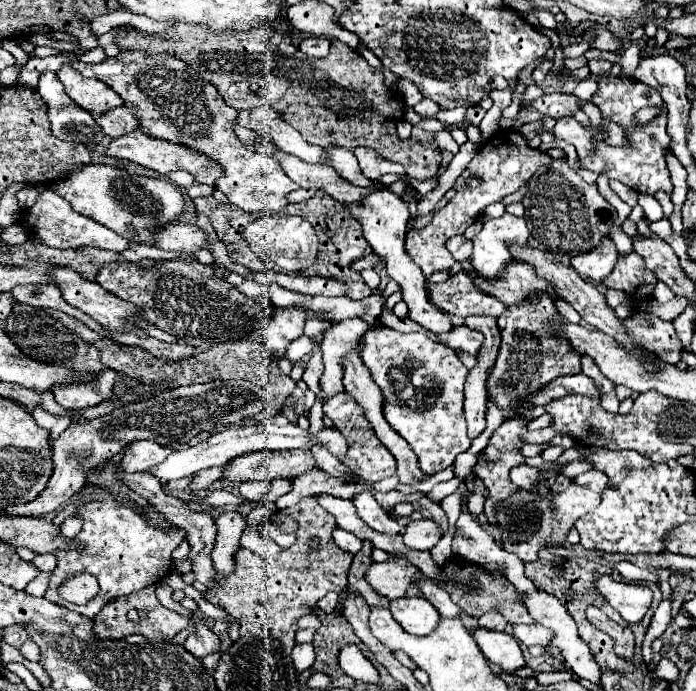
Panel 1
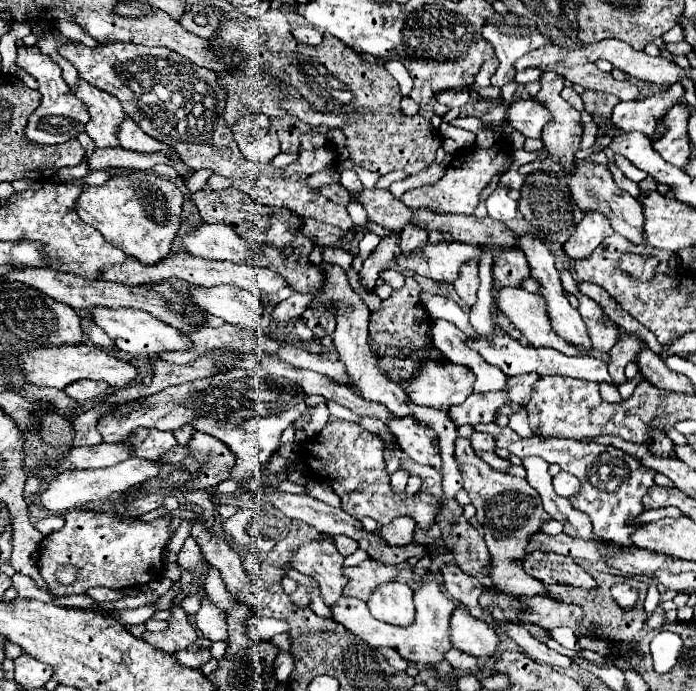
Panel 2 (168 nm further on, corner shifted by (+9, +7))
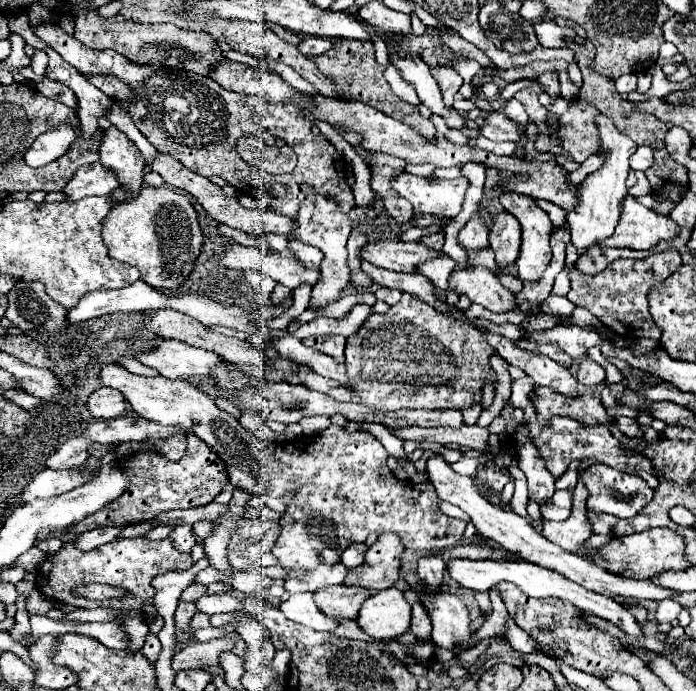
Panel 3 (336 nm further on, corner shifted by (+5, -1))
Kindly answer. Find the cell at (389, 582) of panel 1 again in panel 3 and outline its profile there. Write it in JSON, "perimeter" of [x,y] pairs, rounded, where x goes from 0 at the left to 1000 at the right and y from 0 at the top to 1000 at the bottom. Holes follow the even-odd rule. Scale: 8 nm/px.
{"perimeter":[[[478,847],[478,849],[467,849],[467,852],[461,852],[461,855],[453,858],[453,876],[470,893],[510,896],[519,873],[527,864],[530,864],[530,858],[522,849]]]}

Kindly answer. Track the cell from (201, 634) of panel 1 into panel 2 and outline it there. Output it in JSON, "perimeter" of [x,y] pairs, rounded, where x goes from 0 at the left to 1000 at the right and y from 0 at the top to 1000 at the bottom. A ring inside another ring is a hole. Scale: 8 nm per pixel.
{"perimeter":[[[283,922],[283,928],[277,931],[277,936],[254,942],[251,951],[254,951],[254,957],[260,962],[286,968],[292,959],[300,957],[300,951],[303,951],[303,942],[300,939],[303,939],[303,928],[297,922]]]}

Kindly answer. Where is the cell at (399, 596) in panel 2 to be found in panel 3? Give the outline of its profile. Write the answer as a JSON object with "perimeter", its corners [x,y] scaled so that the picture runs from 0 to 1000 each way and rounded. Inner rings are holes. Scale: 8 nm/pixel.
{"perimeter":[[[559,849],[530,861],[510,899],[536,925],[565,925],[588,910],[591,876],[582,870],[579,855]]]}

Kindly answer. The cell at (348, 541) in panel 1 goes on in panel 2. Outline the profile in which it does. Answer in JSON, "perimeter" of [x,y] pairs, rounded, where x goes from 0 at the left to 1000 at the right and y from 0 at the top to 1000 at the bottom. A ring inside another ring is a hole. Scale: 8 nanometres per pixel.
{"perimeter":[[[481,774],[478,786],[484,789],[487,800],[496,803],[496,806],[504,803],[504,800],[510,800],[510,795],[513,795],[513,783],[507,783],[504,777],[496,777],[496,774]]]}

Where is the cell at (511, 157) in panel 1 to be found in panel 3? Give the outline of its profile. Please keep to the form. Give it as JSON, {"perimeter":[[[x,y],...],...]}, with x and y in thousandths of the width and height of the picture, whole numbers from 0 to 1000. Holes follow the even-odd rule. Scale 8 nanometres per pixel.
{"perimeter":[[[573,250],[562,262],[562,274],[593,297],[593,308],[616,308],[625,314],[654,314],[662,305],[674,262],[662,253],[645,262],[619,262]]]}

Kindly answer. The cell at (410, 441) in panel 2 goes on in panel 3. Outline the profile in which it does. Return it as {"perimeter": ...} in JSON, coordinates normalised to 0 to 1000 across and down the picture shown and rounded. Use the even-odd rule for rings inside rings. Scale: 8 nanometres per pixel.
{"perimeter":[[[622,661],[614,667],[614,682],[619,690],[619,702],[628,708],[631,722],[645,725],[657,734],[662,734],[680,754],[680,760],[685,763],[685,768],[708,783],[714,783],[720,792],[726,792],[731,800],[740,800],[743,809],[749,812],[763,812],[769,818],[777,818],[783,823],[795,823],[800,829],[806,829],[809,835],[818,835],[818,841],[838,847],[846,855],[864,858],[869,864],[898,864],[898,867],[935,867],[935,870],[953,870],[953,867],[967,867],[970,855],[953,852],[938,847],[932,838],[927,841],[915,841],[915,838],[898,838],[881,829],[872,829],[866,823],[861,823],[858,818],[846,815],[841,806],[832,806],[826,800],[812,800],[812,795],[806,795],[803,789],[795,789],[792,783],[786,783],[777,771],[772,771],[751,748],[734,742],[734,740],[723,740],[711,731],[703,731],[703,725],[697,725],[697,719],[691,719],[691,713],[685,713],[685,708],[680,708],[680,693],[674,690],[662,690],[657,687],[645,670],[639,670],[636,661]]]}

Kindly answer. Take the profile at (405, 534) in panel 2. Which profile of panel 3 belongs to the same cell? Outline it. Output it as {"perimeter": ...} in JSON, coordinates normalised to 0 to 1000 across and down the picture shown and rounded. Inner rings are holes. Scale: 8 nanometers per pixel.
{"perimeter":[[[545,774],[539,789],[527,795],[524,815],[513,823],[501,823],[501,835],[496,835],[493,847],[516,847],[533,858],[565,849],[573,838],[573,812],[579,797],[582,792],[576,789],[573,774]]]}

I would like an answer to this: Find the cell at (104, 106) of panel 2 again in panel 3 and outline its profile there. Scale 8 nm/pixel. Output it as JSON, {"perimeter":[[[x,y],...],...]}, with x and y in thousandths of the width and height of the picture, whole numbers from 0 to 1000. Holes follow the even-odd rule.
{"perimeter":[[[168,184],[151,190],[142,213],[142,236],[151,239],[151,245],[159,245],[171,271],[180,274],[182,282],[177,291],[191,291],[205,271],[208,233],[200,216]]]}

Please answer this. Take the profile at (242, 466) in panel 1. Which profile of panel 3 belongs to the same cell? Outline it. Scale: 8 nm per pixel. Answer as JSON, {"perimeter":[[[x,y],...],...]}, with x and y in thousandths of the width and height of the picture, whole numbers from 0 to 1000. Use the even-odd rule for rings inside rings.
{"perimeter":[[[277,627],[269,630],[269,653],[260,667],[243,667],[231,656],[191,656],[180,664],[168,664],[168,673],[180,679],[180,690],[185,690],[185,708],[162,725],[162,731],[151,731],[151,737],[142,737],[134,742],[134,748],[122,748],[116,760],[108,760],[105,766],[96,766],[99,774],[114,774],[139,763],[180,763],[188,757],[217,754],[231,740],[246,737],[274,737],[286,731],[303,728],[312,713],[318,713],[326,702],[326,682],[318,664],[286,638]]]}

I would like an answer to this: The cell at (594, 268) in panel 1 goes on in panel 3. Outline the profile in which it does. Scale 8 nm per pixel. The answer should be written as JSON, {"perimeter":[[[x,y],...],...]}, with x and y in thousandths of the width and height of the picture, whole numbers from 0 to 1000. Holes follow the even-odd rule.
{"perimeter":[[[858,166],[858,175],[852,175],[852,181],[858,181],[858,198],[864,204],[861,221],[869,227],[869,236],[864,239],[864,245],[843,253],[843,259],[832,268],[829,297],[815,305],[815,326],[820,331],[820,349],[829,360],[846,360],[858,355],[861,349],[881,340],[884,326],[892,311],[892,294],[901,282],[898,259],[904,250],[904,227],[915,216],[915,210],[898,192],[892,192],[875,169]]]}

